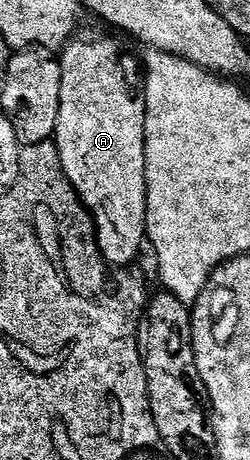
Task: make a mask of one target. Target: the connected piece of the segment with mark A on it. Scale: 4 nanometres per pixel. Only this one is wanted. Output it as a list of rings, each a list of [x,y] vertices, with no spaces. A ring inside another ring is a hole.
[[[93,35],[90,39],[74,37],[65,44],[59,55],[61,65],[61,88],[59,89],[59,121],[55,142],[59,161],[63,165],[63,173],[67,181],[76,189],[81,203],[88,208],[96,225],[97,244],[100,246],[101,255],[110,266],[129,267],[133,265],[141,247],[144,248],[147,236],[146,231],[146,201],[147,201],[147,169],[145,168],[145,101],[144,98],[133,96],[129,83],[125,80],[125,67],[121,64],[121,47],[113,39],[105,35]]]

